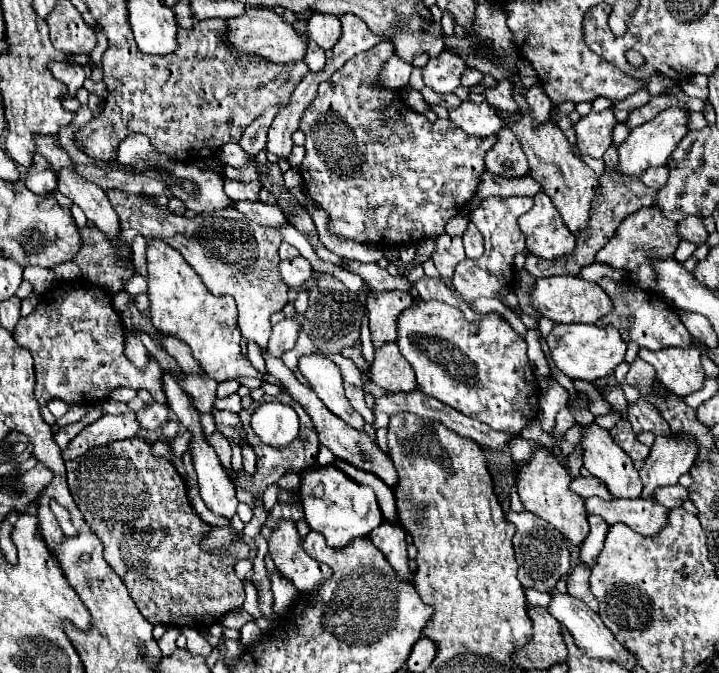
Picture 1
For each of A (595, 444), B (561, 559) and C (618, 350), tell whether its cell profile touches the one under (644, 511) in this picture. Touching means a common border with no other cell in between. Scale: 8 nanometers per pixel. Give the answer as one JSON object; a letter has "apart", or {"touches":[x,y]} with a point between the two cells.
{"A":{"touches":[626,498]},"B":"apart","C":"apart"}

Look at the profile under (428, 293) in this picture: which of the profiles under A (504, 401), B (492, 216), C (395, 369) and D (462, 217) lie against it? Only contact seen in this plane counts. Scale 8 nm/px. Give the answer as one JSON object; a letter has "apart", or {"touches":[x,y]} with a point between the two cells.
{"A":{"touches":[455,308]},"B":{"touches":[460,296]},"C":"apart","D":"apart"}

